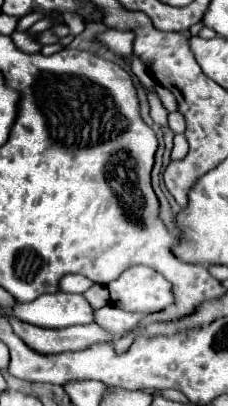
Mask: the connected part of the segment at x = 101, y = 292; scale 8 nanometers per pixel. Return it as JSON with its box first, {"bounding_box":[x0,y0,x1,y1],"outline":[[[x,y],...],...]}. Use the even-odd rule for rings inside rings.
{"bounding_box":[83,285,109,311],"outline":[[[93,285],[89,291],[83,293],[83,297],[89,301],[93,311],[97,311],[109,303],[109,291],[105,285]]]}

